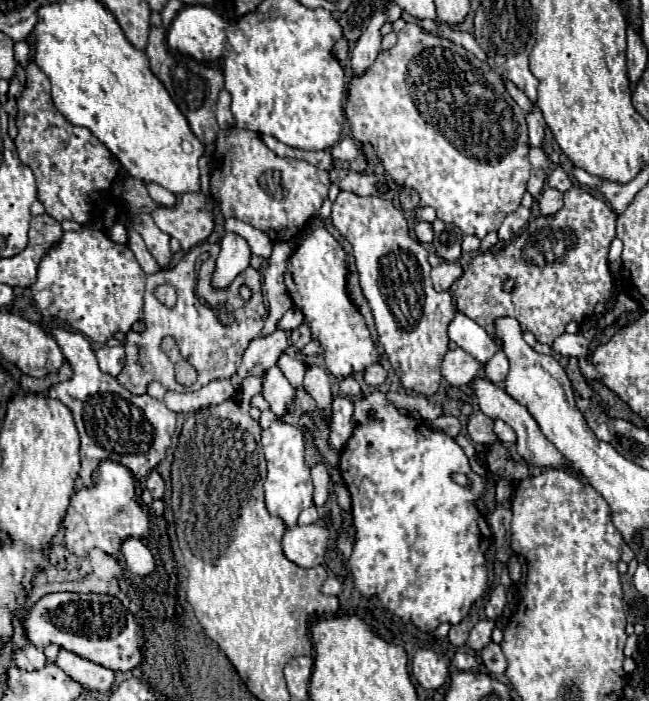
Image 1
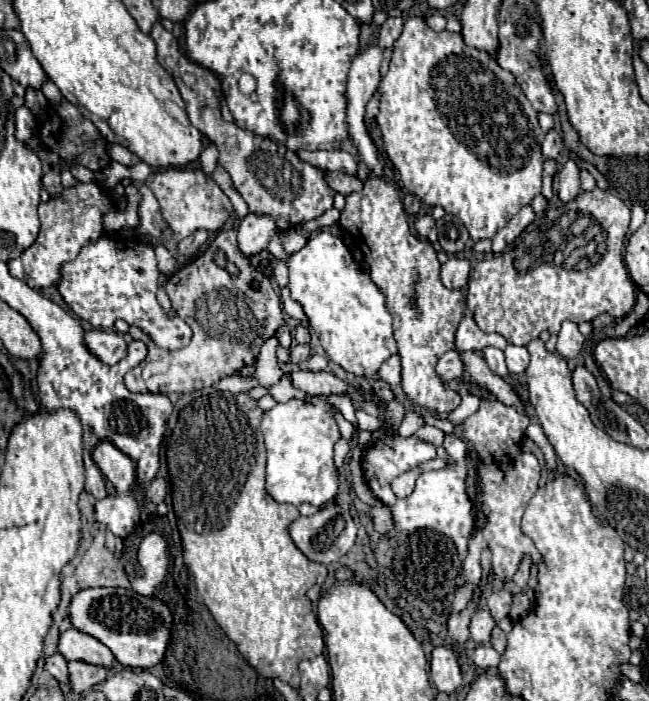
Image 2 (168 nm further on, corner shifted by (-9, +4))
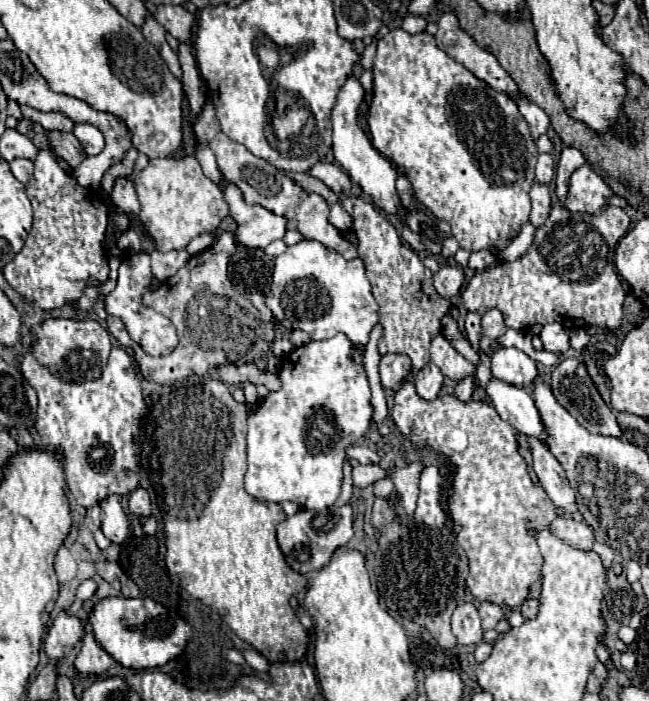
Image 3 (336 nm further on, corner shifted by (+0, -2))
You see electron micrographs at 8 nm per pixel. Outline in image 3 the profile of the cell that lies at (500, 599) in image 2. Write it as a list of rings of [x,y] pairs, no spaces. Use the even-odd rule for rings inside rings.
[[[481,603],[479,605],[479,615],[481,615],[481,625],[483,629],[495,629],[495,625],[505,617],[503,609],[493,603]]]

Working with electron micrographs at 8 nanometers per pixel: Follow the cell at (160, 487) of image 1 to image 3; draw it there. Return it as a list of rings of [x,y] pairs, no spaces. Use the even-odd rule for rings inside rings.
[[[135,489],[129,497],[129,513],[137,519],[143,519],[143,517],[149,517],[151,515],[151,499],[149,499],[149,493],[145,489]]]

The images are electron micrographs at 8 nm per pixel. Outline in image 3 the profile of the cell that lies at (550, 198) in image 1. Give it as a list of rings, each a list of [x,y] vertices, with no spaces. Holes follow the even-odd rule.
[[[563,147],[559,163],[557,163],[557,179],[555,179],[555,193],[559,197],[559,201],[565,199],[567,187],[569,187],[569,177],[573,173],[573,169],[577,169],[577,165],[585,163],[585,155],[577,149],[577,147]]]

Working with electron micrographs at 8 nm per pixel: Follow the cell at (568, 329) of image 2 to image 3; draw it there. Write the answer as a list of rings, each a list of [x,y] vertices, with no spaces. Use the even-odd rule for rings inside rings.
[[[547,323],[539,333],[545,351],[565,353],[569,349],[569,331],[561,323]]]

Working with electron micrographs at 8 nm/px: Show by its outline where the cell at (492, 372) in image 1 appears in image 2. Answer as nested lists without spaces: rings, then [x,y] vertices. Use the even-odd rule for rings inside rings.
[[[508,345],[508,347],[504,349],[504,355],[506,355],[506,365],[508,365],[508,371],[510,371],[512,375],[520,375],[520,373],[524,373],[524,371],[526,371],[528,361],[530,361],[526,347]]]

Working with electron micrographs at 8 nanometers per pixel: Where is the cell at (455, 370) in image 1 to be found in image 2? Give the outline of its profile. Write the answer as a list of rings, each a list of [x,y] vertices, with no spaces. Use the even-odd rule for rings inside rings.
[[[456,349],[444,353],[436,365],[436,373],[444,379],[444,381],[452,381],[452,379],[458,379],[462,377],[464,373],[464,363],[462,363],[462,357]]]

